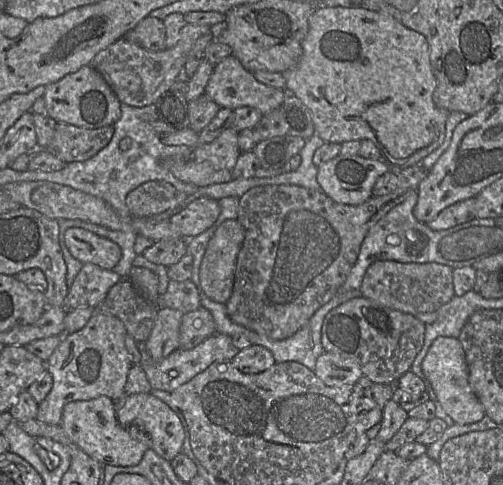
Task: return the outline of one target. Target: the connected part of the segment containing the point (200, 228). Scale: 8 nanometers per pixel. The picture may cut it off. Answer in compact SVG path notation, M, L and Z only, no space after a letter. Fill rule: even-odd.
M201 197L188 204L170 218L182 238L190 239L210 228L221 212L218 200Z

